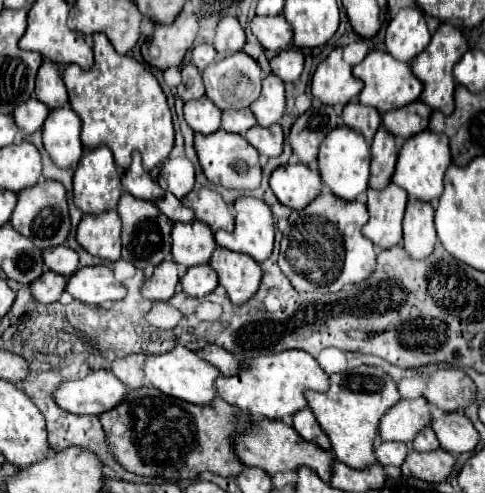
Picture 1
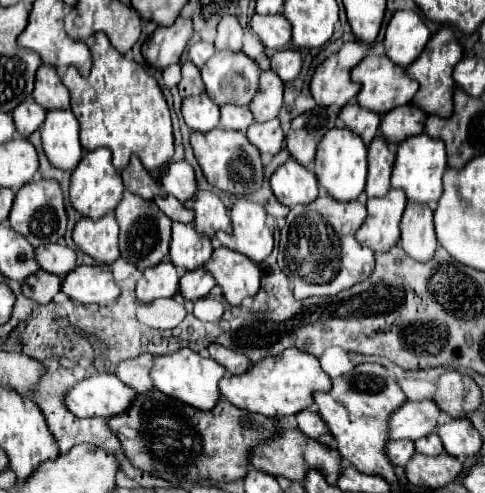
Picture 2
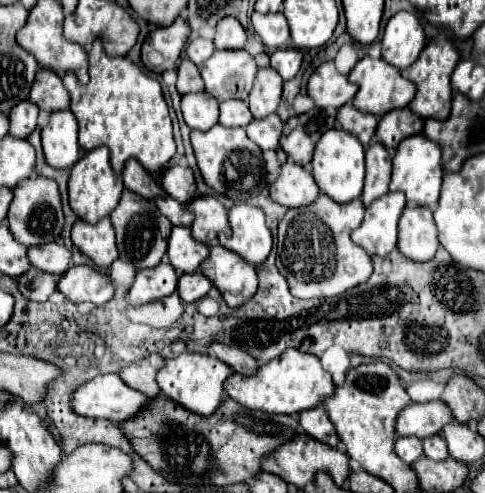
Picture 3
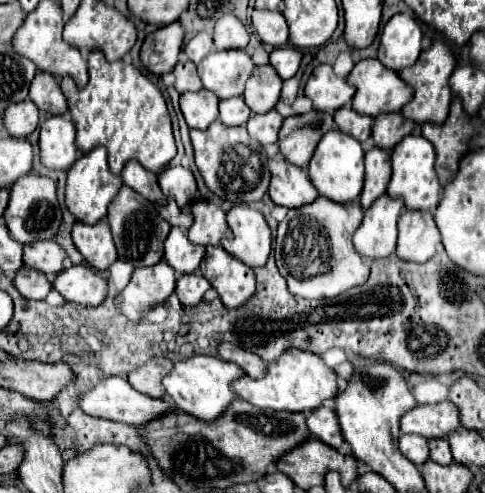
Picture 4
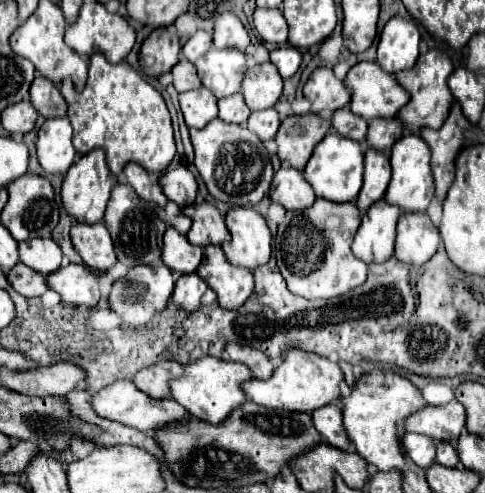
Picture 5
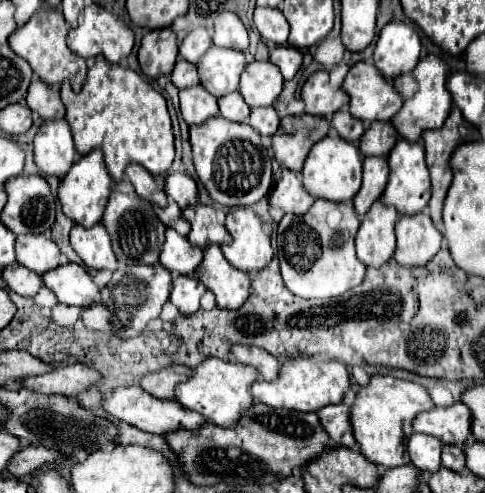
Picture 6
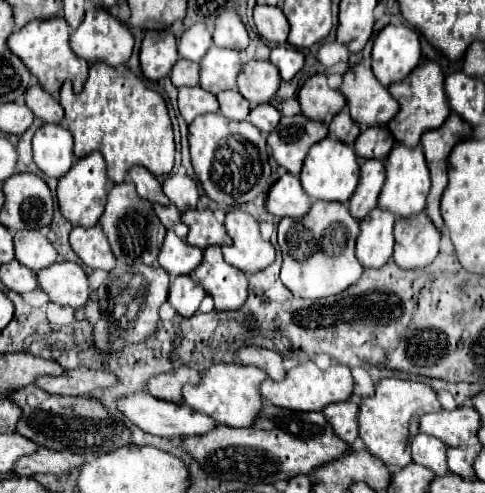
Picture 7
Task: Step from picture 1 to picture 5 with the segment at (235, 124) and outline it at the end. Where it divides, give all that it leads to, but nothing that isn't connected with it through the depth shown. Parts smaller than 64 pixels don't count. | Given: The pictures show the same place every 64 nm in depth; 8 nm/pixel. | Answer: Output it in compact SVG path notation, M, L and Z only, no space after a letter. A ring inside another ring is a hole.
M232 94L228 98L220 98L218 100L218 118L222 118L224 122L232 122L232 124L246 124L248 116L250 116L250 108L246 106L242 94Z

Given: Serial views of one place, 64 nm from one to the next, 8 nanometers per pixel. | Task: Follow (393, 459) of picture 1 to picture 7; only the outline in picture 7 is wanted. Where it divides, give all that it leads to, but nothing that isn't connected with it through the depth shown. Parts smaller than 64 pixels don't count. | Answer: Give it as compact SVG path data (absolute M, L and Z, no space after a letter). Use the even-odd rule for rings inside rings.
M418 434L412 442L412 460L416 464L422 464L422 466L434 470L438 476L444 476L444 474L448 474L446 450L448 450L448 446L442 440L432 438L428 434Z

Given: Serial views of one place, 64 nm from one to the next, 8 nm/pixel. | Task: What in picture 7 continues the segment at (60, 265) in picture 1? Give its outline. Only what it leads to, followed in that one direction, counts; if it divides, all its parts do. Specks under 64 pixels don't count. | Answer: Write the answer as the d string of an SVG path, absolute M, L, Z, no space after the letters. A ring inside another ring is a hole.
M18 230L14 234L16 260L38 272L58 260L58 252L40 230Z

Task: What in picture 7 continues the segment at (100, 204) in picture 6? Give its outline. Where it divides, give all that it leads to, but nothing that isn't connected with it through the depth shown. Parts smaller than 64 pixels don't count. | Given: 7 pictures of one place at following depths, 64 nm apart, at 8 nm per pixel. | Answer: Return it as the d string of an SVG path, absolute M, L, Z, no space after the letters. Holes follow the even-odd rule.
M92 152L84 158L80 158L66 176L62 176L58 180L58 188L56 188L56 198L58 198L58 206L62 216L72 224L72 226L82 226L82 228L90 228L94 224L98 224L102 212L104 212L104 204L106 204L106 162L100 156L100 152Z

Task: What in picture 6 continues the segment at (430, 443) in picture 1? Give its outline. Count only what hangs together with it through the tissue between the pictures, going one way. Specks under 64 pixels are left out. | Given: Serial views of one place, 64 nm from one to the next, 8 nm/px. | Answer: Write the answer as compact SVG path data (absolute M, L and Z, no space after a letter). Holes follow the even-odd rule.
M444 446L442 450L442 466L454 470L454 472L464 472L466 470L466 454L458 446Z

